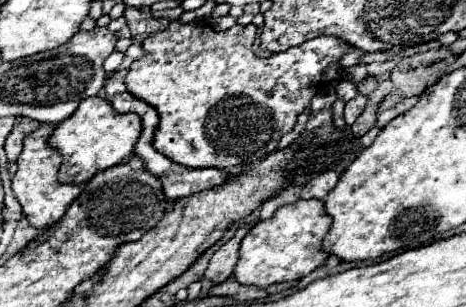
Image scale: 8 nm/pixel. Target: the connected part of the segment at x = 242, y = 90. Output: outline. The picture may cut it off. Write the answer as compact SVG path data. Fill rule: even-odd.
M171 21L165 31L143 41L143 57L131 63L125 85L131 95L157 109L159 125L153 135L153 147L159 153L179 165L195 169L217 167L229 171L237 165L259 161L273 153L279 139L293 129L297 115L319 91L317 83L325 67L333 63L339 65L339 57L351 49L337 37L315 37L299 47L271 55L271 59L259 59L251 51L255 33L255 25L235 25L227 31L215 31L205 23Z

